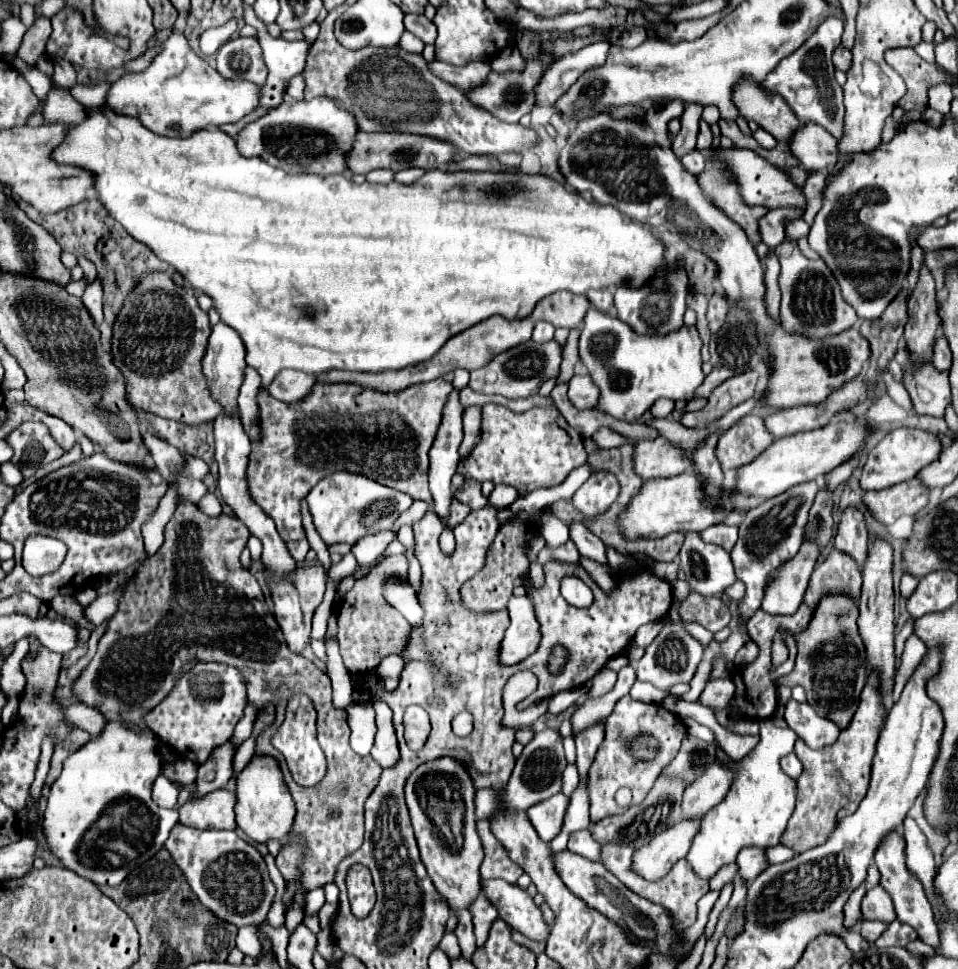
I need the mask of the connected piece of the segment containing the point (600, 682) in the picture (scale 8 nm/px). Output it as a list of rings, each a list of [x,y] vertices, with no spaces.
[[[604,668],[602,672],[598,672],[594,678],[592,678],[592,688],[590,688],[590,696],[602,696],[606,692],[610,692],[616,684],[616,678],[618,678],[618,672],[610,670],[610,668]]]

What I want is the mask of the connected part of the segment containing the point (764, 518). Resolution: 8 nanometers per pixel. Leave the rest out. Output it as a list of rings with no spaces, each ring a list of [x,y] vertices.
[[[814,480],[798,484],[784,494],[778,494],[764,504],[752,508],[746,512],[742,524],[740,524],[740,538],[734,550],[730,552],[732,564],[736,570],[738,580],[746,584],[746,596],[738,602],[738,608],[742,612],[742,620],[748,620],[758,608],[764,598],[764,582],[774,568],[782,566],[784,562],[792,560],[796,552],[802,546],[802,532],[808,520],[810,506],[814,502],[814,496],[818,494],[818,484]]]

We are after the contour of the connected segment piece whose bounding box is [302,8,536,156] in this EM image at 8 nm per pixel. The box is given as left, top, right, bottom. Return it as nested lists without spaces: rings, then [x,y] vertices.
[[[346,8],[332,10],[320,22],[320,34],[308,52],[308,64],[302,72],[306,90],[304,100],[328,96],[344,104],[354,114],[358,128],[366,132],[392,132],[404,122],[404,132],[432,136],[436,140],[454,144],[466,154],[520,152],[524,146],[536,142],[536,134],[520,124],[506,124],[492,116],[486,108],[474,104],[452,84],[434,76],[422,54],[406,54],[402,50],[346,50],[334,38],[334,20]]]

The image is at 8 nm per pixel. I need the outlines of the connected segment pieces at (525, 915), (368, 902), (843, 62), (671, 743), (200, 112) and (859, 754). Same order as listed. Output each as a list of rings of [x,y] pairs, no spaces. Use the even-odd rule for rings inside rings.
[[[480,880],[480,886],[508,926],[532,940],[546,940],[548,924],[542,920],[540,908],[524,890],[506,880]]]
[[[352,866],[348,872],[348,898],[352,906],[352,914],[358,918],[368,916],[376,902],[376,892],[372,886],[372,878],[366,866]]]
[[[838,46],[834,50],[832,55],[832,63],[836,66],[836,70],[842,70],[842,72],[848,72],[850,66],[852,66],[852,52],[851,50],[846,50],[842,46]]]
[[[630,696],[620,698],[614,712],[606,718],[604,742],[600,744],[596,758],[588,770],[586,782],[590,794],[590,820],[598,822],[606,816],[622,814],[626,810],[614,802],[614,794],[622,786],[632,790],[632,796],[636,798],[634,804],[638,804],[638,800],[646,796],[646,792],[658,778],[658,772],[662,772],[670,764],[670,760],[674,760],[684,736],[686,726],[664,706],[636,702]]]
[[[174,32],[144,72],[122,74],[112,84],[106,102],[116,112],[142,120],[160,136],[186,138],[198,128],[218,128],[250,114],[258,106],[258,86],[244,80],[224,80],[190,48],[184,34]]]
[[[872,674],[862,690],[858,710],[850,724],[840,732],[838,740],[826,748],[812,750],[806,746],[800,738],[796,740],[794,754],[800,758],[804,770],[800,774],[798,782],[798,800],[796,800],[796,810],[794,816],[788,822],[786,832],[782,834],[782,844],[792,848],[794,852],[804,852],[810,850],[818,844],[824,844],[834,826],[838,824],[842,812],[846,816],[854,814],[858,810],[858,804],[866,796],[868,782],[870,782],[870,768],[872,768],[872,758],[874,758],[874,748],[876,740],[880,734],[880,726],[884,722],[886,708],[882,704],[882,696],[878,692],[878,680],[876,674]],[[870,702],[876,704],[876,718],[870,722]]]

